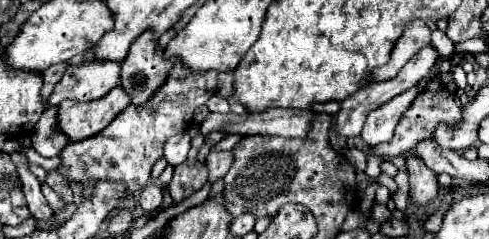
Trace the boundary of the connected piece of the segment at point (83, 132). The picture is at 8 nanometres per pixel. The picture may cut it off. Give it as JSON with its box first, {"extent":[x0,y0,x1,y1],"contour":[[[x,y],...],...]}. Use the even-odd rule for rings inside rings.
{"extent":[57,87,129,141],"contour":[[[115,87],[109,95],[97,101],[79,103],[63,101],[57,109],[57,127],[69,141],[83,141],[103,131],[129,105],[129,95]]]}

